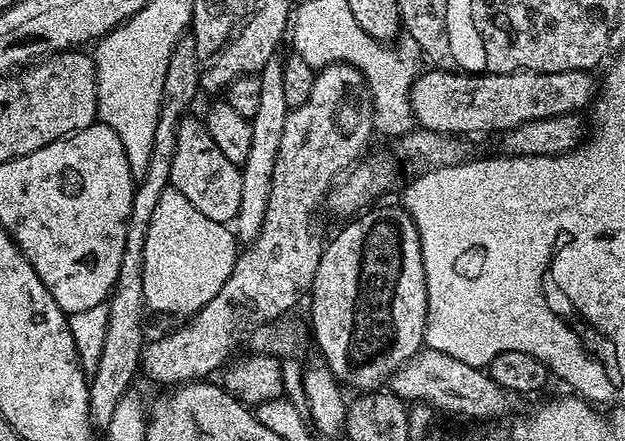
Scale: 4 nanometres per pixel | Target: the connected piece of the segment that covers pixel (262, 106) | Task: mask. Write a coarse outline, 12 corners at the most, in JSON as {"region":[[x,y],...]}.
{"region":[[283,63],[259,73],[251,151],[240,165],[235,235],[252,244],[271,198],[271,174],[291,109]]}

